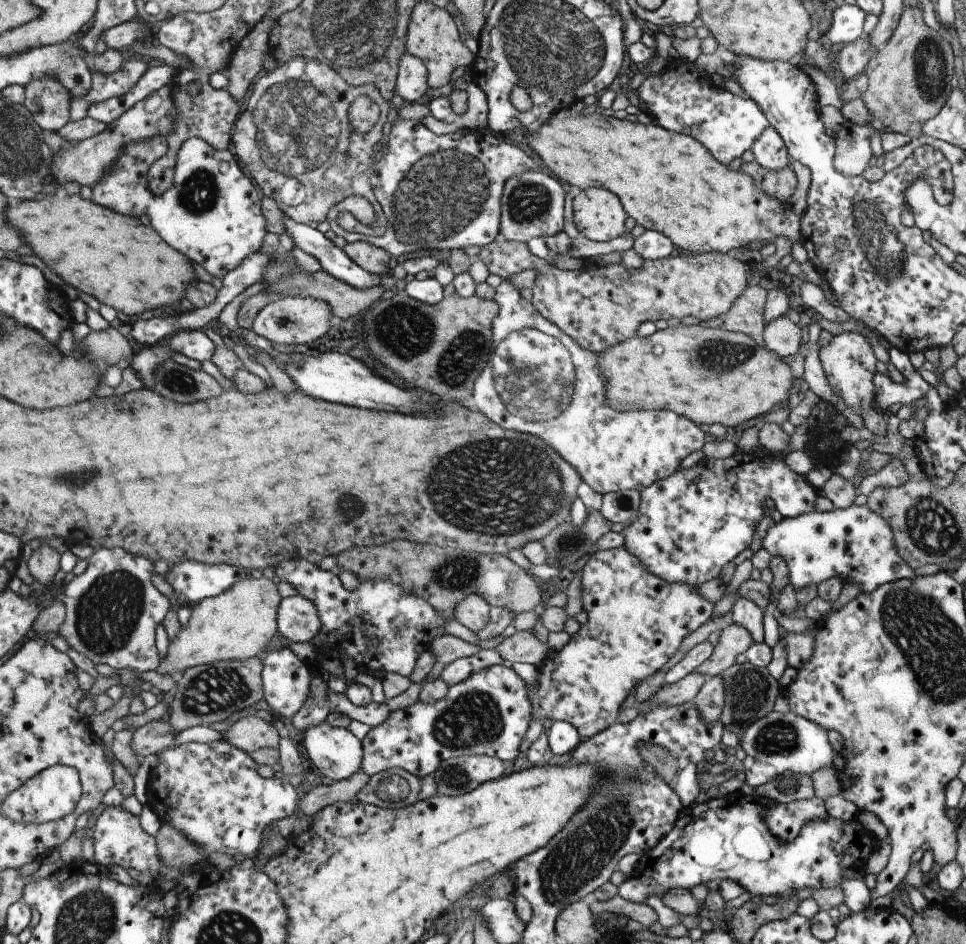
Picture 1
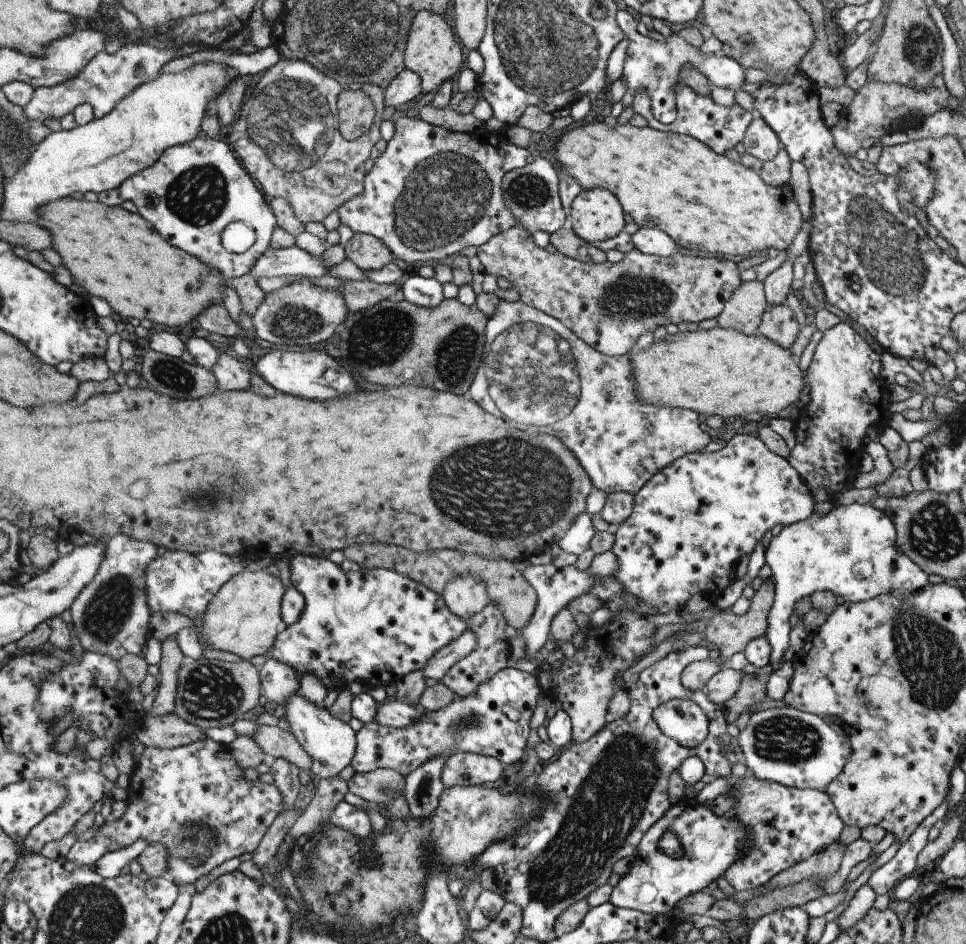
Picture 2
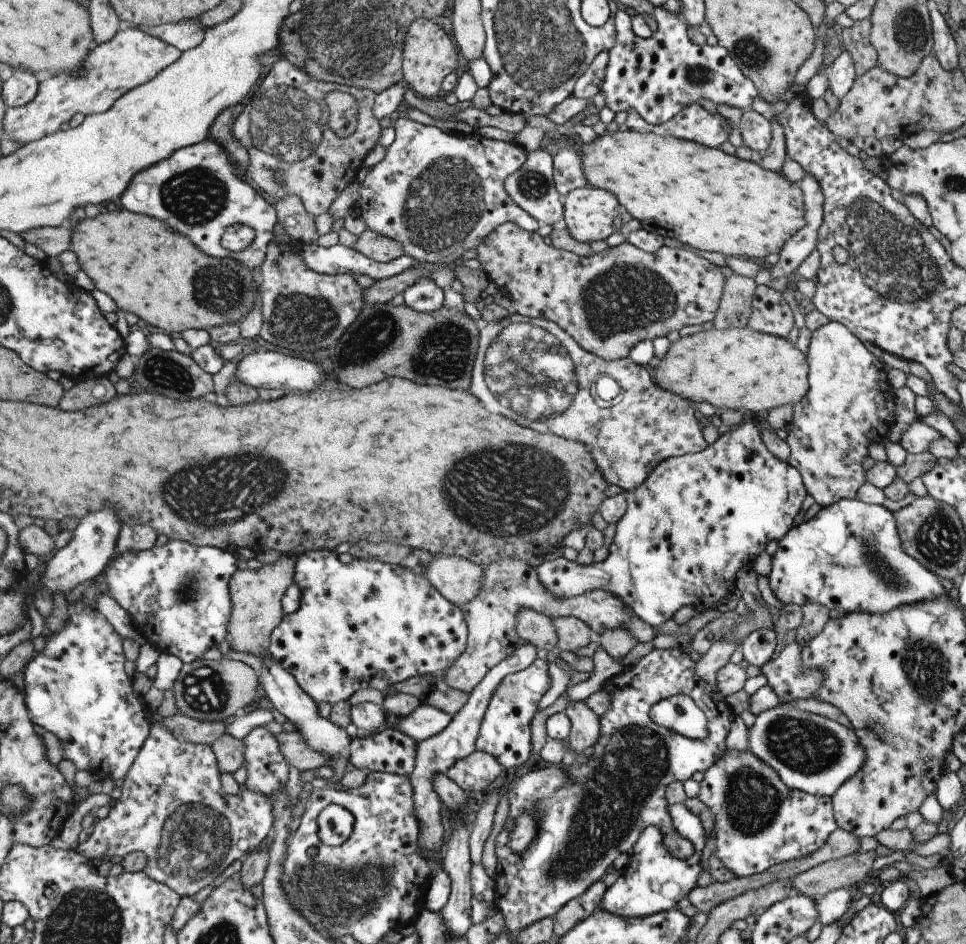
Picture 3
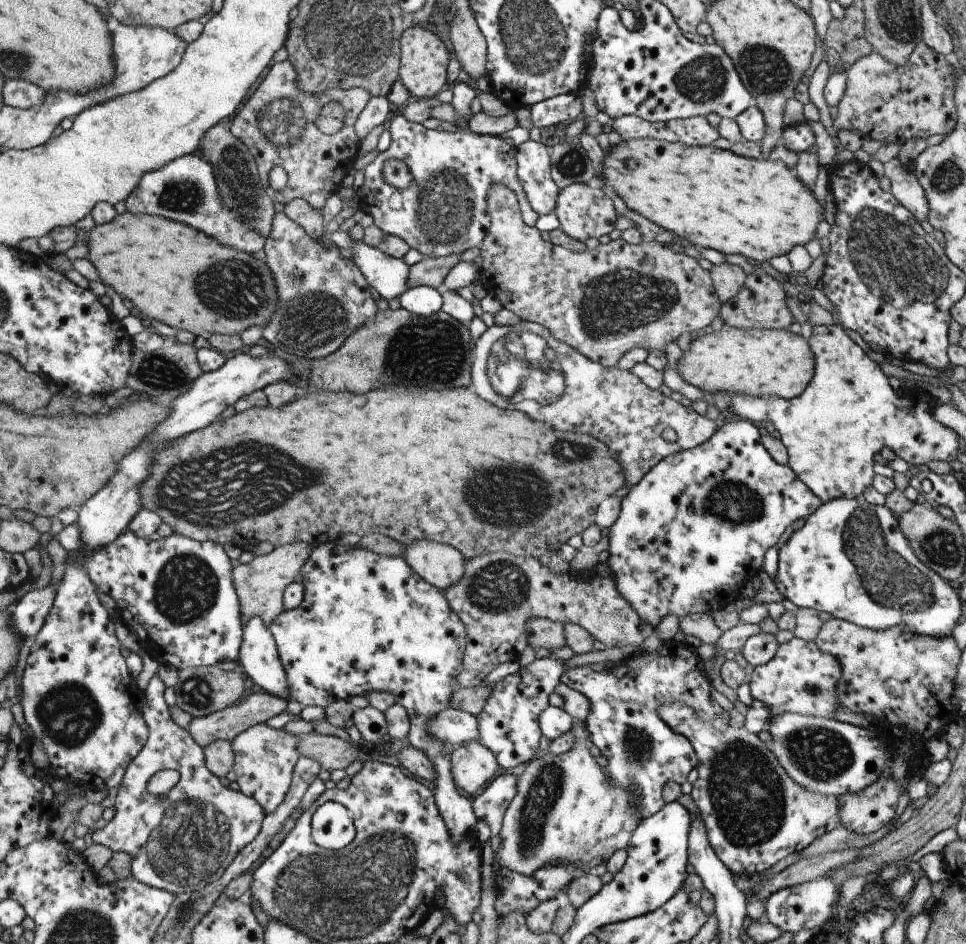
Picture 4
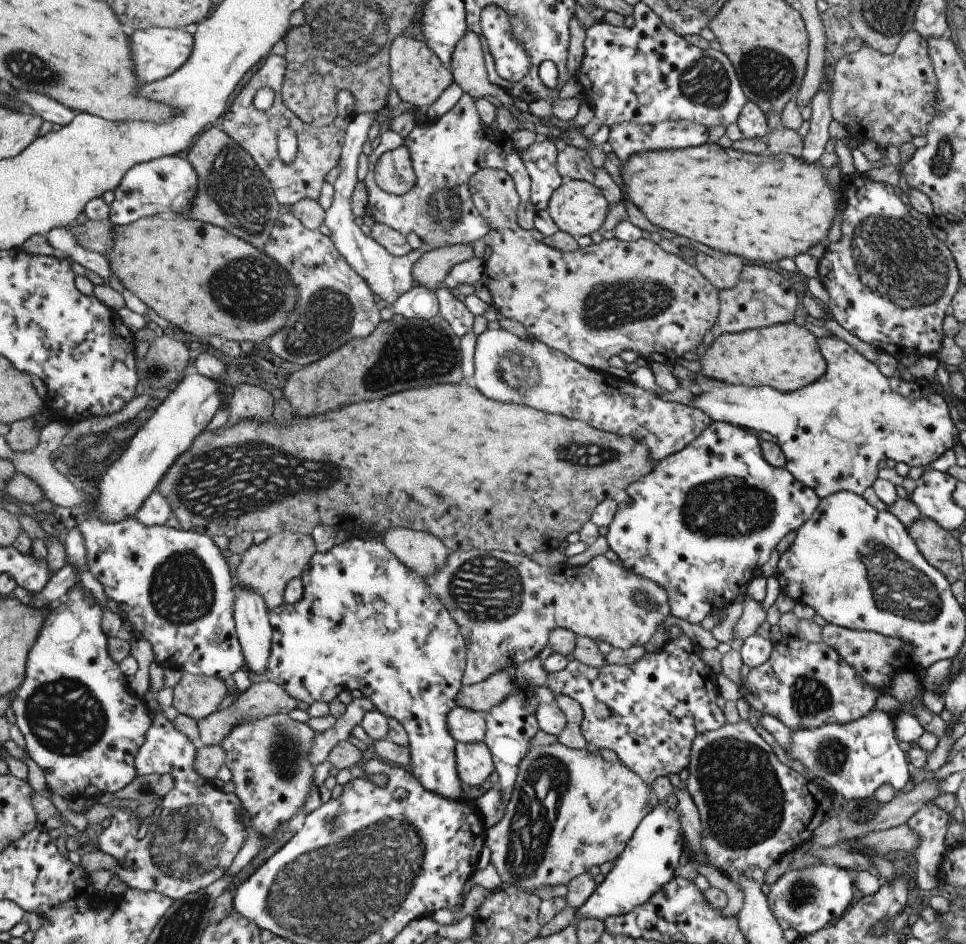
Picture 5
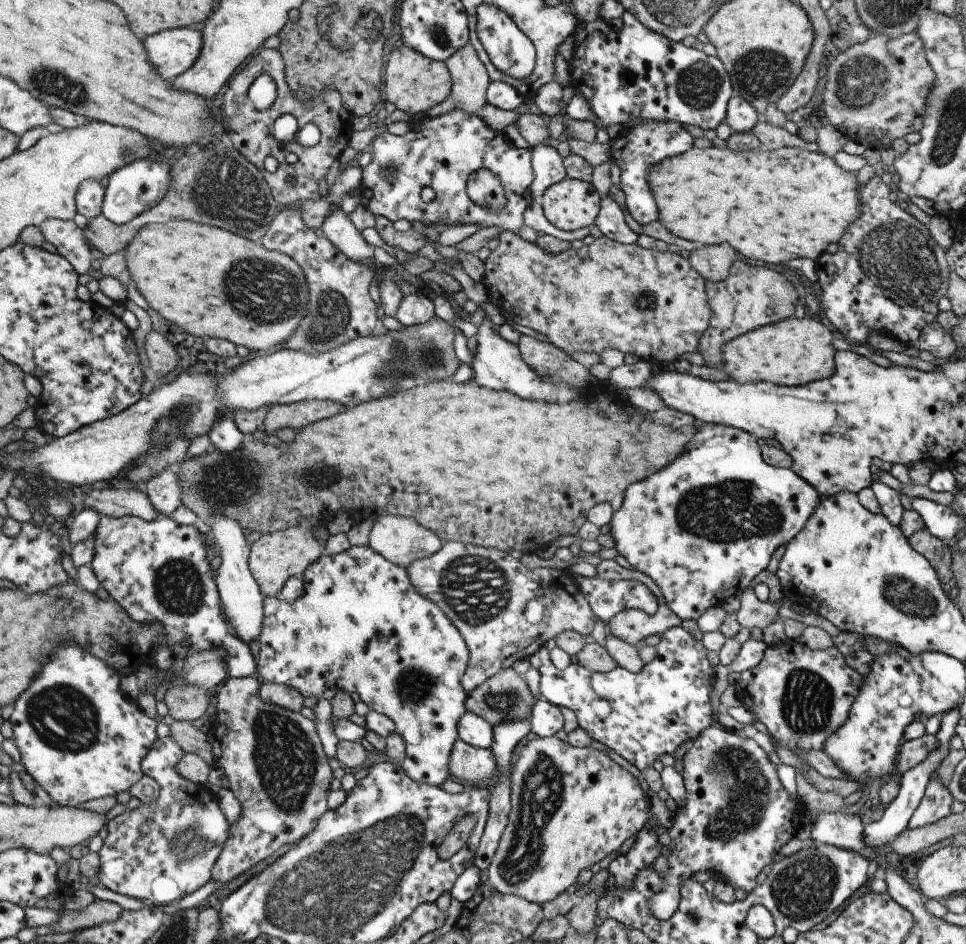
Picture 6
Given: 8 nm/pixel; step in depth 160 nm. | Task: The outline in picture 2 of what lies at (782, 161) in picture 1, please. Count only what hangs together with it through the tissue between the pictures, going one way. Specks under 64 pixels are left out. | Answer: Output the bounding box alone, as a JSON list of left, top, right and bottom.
[742,115,782,162]

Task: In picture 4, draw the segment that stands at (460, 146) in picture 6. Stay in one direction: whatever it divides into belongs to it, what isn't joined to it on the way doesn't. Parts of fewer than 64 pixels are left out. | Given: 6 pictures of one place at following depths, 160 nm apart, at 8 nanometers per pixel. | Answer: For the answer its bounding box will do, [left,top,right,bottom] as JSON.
[357,82,537,258]

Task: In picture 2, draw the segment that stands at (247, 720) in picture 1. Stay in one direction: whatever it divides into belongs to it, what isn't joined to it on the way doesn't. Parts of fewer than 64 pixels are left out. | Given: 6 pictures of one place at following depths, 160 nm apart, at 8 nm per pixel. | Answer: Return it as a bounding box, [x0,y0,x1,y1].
[252,725,310,770]

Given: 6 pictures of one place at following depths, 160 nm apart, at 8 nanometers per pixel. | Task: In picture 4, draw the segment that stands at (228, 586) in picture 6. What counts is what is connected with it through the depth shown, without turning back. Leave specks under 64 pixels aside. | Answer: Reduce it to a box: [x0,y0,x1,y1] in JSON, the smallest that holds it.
[238,617,291,701]

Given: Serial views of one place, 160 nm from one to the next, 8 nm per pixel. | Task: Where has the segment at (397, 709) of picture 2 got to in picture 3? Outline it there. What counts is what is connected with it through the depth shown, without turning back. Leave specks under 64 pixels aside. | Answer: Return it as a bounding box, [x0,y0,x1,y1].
[389,704,451,741]

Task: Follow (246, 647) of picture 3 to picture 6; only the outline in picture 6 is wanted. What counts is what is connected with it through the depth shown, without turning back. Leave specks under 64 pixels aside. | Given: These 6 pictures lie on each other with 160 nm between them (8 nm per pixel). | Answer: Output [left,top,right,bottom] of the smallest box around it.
[250,524,325,597]

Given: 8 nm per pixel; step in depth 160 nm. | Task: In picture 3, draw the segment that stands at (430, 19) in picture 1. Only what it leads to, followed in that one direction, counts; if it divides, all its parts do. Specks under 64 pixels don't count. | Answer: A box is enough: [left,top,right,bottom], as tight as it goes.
[402,18,458,99]

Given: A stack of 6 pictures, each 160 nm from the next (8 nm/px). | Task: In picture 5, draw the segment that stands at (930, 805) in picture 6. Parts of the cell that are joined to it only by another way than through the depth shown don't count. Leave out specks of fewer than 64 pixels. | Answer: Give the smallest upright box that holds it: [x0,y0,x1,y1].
[906,805,948,890]

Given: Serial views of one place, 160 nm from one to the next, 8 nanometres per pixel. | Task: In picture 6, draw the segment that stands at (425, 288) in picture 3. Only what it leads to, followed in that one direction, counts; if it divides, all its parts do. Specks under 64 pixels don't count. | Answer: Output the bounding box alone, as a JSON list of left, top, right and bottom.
[394,291,433,326]

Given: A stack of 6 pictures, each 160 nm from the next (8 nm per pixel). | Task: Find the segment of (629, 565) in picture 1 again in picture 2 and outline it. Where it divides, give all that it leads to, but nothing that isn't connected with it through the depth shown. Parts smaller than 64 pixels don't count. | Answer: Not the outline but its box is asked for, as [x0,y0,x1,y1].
[550,550,659,742]

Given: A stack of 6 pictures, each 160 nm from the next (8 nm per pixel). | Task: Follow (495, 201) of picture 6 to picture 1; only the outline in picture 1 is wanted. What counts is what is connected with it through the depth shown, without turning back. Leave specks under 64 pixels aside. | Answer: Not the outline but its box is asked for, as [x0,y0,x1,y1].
[477,235,747,353]

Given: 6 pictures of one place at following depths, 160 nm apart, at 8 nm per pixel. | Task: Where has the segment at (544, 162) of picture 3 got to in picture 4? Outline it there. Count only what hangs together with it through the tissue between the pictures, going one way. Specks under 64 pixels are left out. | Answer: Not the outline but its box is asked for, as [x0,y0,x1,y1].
[516,141,558,215]

